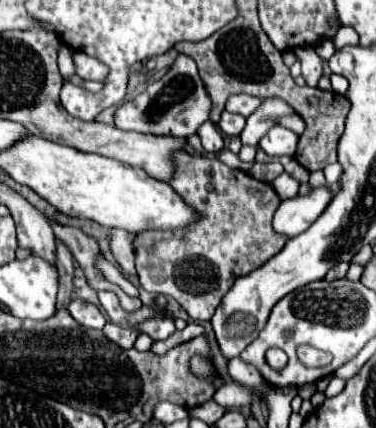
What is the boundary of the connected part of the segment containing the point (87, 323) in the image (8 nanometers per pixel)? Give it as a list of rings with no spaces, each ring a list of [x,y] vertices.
[[[74,299],[74,301],[68,305],[68,311],[70,311],[70,315],[72,315],[82,327],[88,327],[88,329],[102,329],[102,327],[106,325],[104,315],[102,315],[100,309],[98,309],[96,305],[92,305],[92,303]]]

